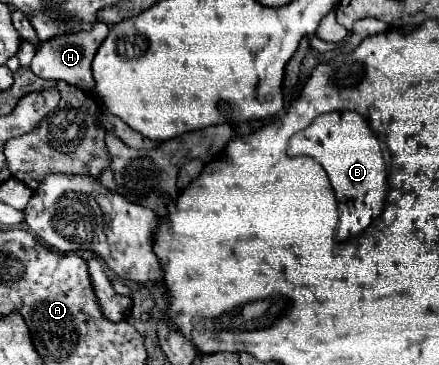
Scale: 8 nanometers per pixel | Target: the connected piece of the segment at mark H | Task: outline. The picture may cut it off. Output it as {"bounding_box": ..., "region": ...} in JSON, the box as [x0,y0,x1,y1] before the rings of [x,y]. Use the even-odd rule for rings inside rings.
{"bounding_box":[31,21,109,93],"region":[[[99,21],[99,23],[95,23],[95,27],[91,27],[91,31],[57,35],[51,41],[43,41],[43,43],[39,43],[39,49],[31,61],[31,71],[41,79],[55,79],[55,81],[61,79],[61,81],[67,81],[69,85],[75,85],[75,87],[91,93],[93,85],[95,85],[95,77],[91,75],[91,59],[95,57],[95,51],[99,49],[99,43],[103,43],[107,33],[109,33],[109,25]]]}

